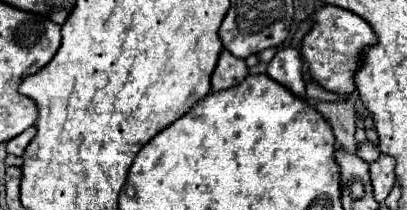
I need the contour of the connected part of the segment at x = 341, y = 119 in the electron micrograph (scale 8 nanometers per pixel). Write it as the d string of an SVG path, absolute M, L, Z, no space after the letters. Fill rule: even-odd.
M355 91L347 97L343 102L315 102L309 100L311 104L317 106L317 110L321 110L327 120L331 120L331 126L335 130L335 138L339 142L339 146L347 152L357 156L357 140L355 140L355 101L358 93Z

